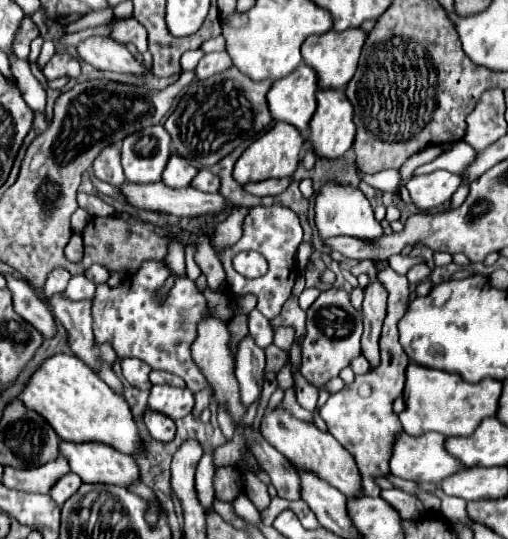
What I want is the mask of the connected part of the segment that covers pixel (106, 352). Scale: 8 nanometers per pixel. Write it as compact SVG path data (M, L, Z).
M55 293L49 299L49 305L55 317L61 321L61 325L69 331L69 347L79 359L83 359L89 367L95 367L95 371L99 367L99 357L103 357L109 363L115 359L115 351L113 347L109 347L109 343L95 345L91 329L91 301L71 301L65 299L63 293Z

